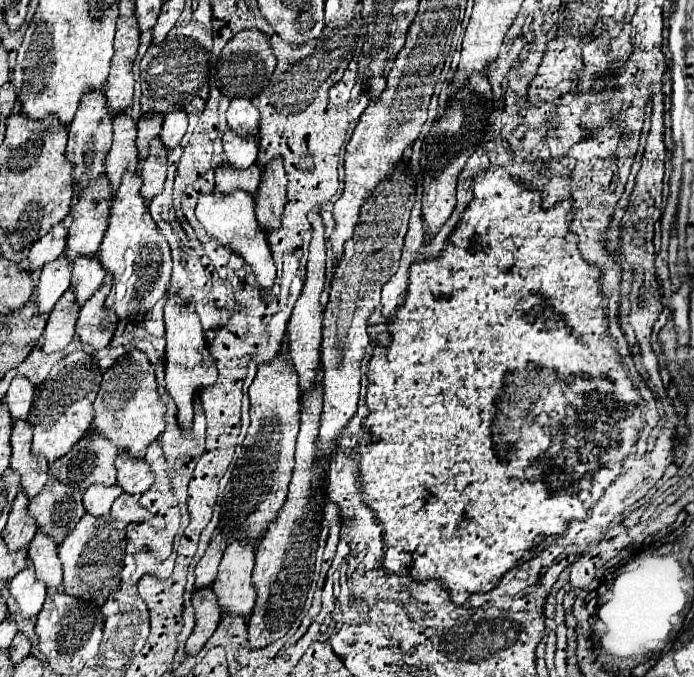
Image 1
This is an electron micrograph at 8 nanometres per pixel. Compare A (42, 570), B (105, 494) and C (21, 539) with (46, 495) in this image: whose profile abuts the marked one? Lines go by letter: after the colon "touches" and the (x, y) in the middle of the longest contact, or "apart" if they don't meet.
A: touches (47, 532)
B: touches (83, 503)
C: touches (30, 514)

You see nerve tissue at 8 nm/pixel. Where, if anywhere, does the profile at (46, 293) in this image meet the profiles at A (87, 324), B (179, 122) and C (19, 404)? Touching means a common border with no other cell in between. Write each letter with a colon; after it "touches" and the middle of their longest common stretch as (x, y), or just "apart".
A: apart
B: apart
C: apart

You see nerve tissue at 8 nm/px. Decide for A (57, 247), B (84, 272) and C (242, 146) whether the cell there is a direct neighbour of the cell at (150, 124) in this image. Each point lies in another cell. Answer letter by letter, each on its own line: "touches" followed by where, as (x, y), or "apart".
A: apart
B: apart
C: apart

